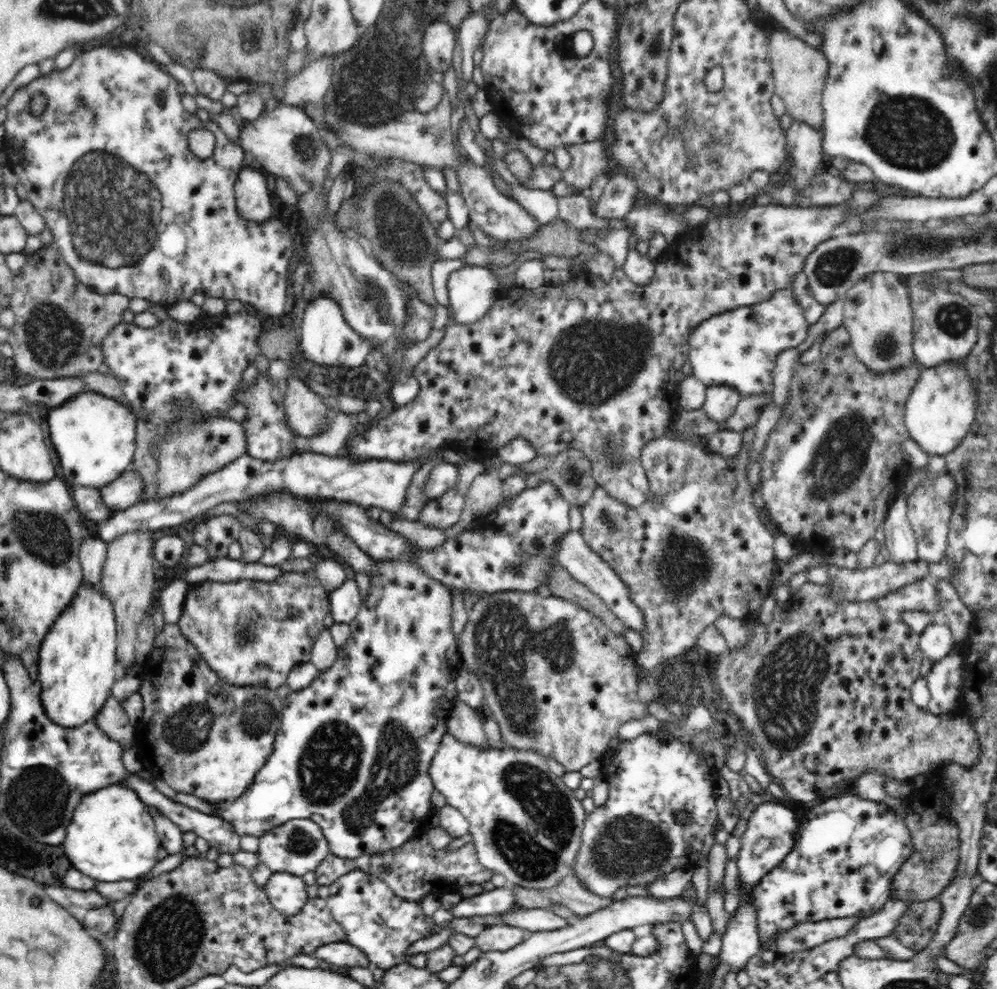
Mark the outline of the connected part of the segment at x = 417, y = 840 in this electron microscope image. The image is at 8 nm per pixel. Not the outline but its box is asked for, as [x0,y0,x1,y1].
[314,832,494,902]

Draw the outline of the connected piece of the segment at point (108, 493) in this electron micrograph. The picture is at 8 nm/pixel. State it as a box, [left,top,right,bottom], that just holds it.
[100,467,141,512]

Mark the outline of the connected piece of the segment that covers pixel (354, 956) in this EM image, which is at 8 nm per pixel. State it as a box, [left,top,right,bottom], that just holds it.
[312,940,370,968]

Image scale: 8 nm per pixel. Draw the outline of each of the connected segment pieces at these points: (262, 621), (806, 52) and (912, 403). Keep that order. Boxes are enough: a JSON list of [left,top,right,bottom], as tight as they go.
[[177,569,329,693],[769,31,829,132],[904,361,978,456]]

